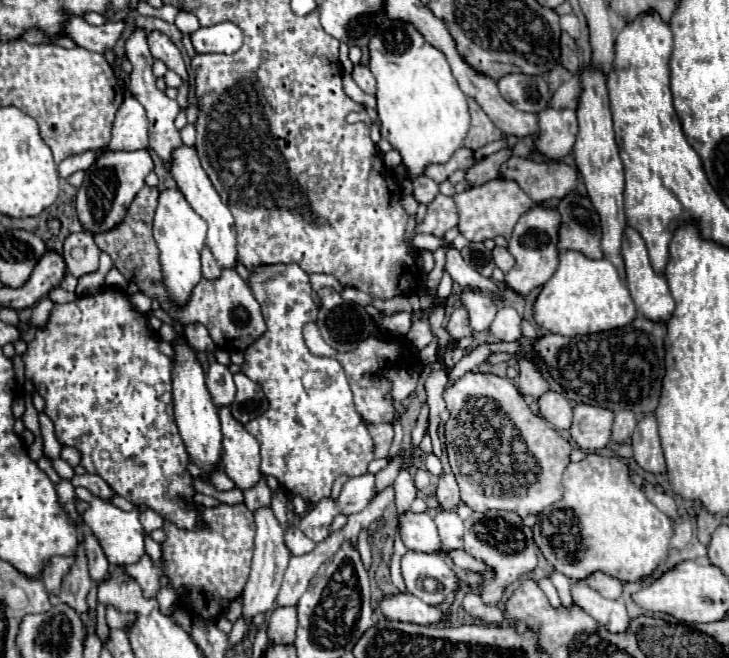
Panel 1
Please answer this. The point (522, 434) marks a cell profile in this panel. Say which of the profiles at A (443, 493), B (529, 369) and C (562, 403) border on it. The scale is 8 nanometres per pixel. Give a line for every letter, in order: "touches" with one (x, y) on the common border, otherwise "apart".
A: touches (457, 484)
B: touches (520, 394)
C: touches (549, 422)

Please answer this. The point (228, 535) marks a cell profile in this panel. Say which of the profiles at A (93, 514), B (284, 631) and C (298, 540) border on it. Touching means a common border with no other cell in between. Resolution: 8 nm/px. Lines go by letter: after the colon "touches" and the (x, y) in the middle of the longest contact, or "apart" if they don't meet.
A: touches (134, 562)
B: apart
C: apart

